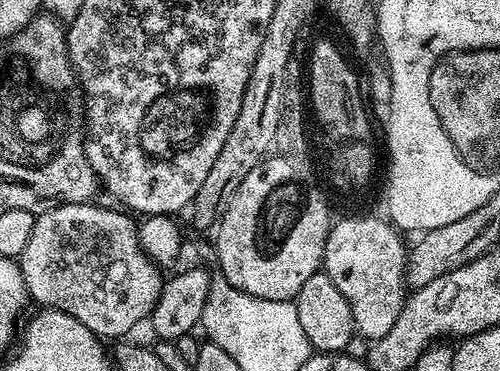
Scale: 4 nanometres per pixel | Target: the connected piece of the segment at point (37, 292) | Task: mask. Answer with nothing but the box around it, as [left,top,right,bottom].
[17,201,165,341]

